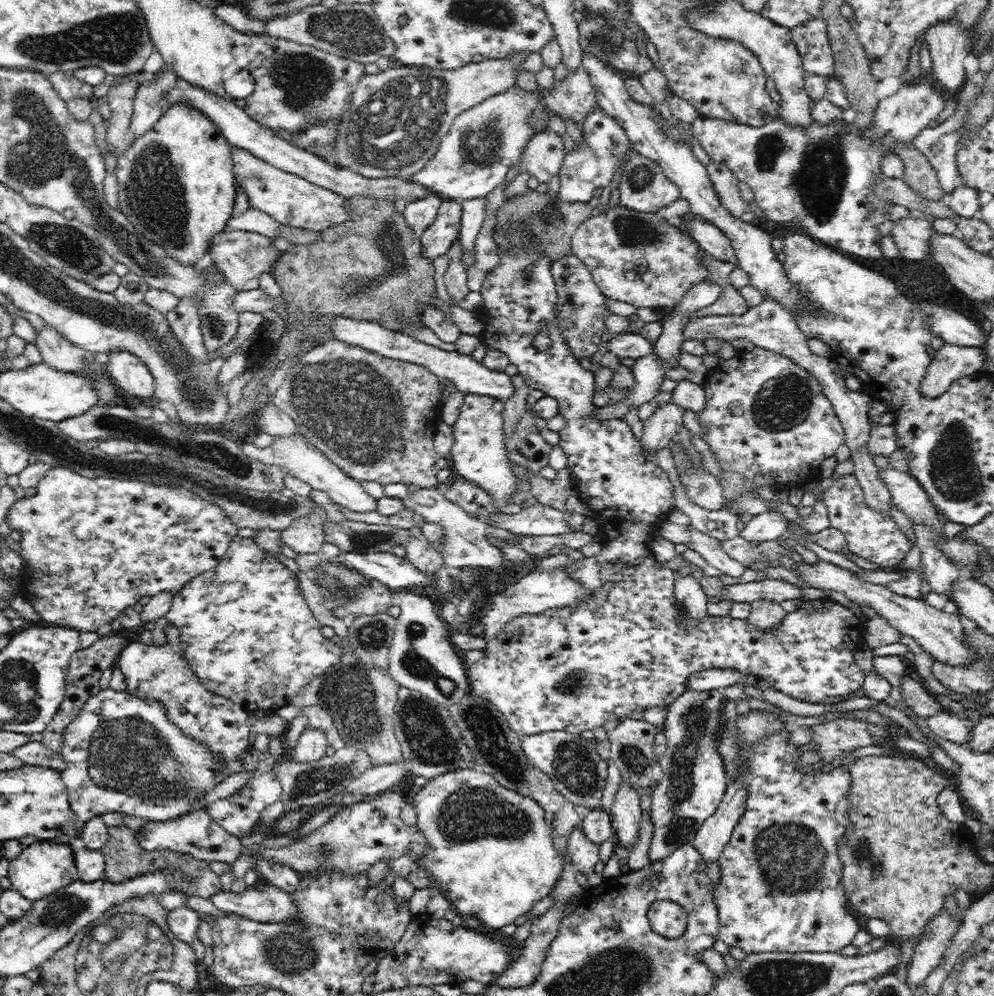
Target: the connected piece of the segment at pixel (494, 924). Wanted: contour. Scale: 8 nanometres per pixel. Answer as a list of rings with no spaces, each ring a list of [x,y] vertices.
[[[478,767],[456,769],[444,774],[438,775],[437,777],[427,779],[427,783],[422,786],[421,790],[418,791],[413,798],[413,806],[417,813],[417,827],[422,831],[422,835],[426,837],[426,854],[422,856],[422,860],[418,862],[420,865],[421,873],[428,875],[433,874],[436,880],[443,888],[447,888],[446,895],[448,900],[452,903],[453,908],[456,908],[459,915],[464,918],[475,917],[476,919],[483,922],[487,927],[501,929],[507,924],[512,924],[516,918],[523,914],[530,914],[532,906],[550,896],[553,891],[554,885],[558,882],[558,877],[561,875],[563,864],[565,863],[563,854],[558,852],[554,848],[552,840],[555,826],[548,826],[546,824],[545,810],[532,798],[522,796],[517,792],[504,788],[491,774],[486,774],[483,770]]]

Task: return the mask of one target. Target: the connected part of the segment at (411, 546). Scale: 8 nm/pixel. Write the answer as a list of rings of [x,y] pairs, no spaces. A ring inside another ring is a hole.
[[[414,526],[407,532],[409,532],[409,538],[405,545],[406,558],[417,570],[434,575],[445,565],[443,554],[436,551],[435,546],[428,543],[423,536],[422,527]]]

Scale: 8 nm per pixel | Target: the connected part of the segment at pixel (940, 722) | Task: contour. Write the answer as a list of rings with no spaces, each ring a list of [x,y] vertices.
[[[946,710],[926,718],[926,725],[932,733],[964,746],[970,738],[970,732],[972,732],[974,724],[976,724],[974,720]]]

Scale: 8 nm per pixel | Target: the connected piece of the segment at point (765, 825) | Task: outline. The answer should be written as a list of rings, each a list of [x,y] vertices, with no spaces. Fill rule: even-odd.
[[[782,727],[781,731],[768,735],[767,738],[760,739],[759,743],[752,743],[747,748],[745,752],[745,756],[747,756],[747,773],[742,778],[743,785],[747,790],[746,812],[744,812],[744,816],[735,826],[731,839],[717,860],[721,873],[713,892],[713,899],[719,912],[719,938],[728,944],[729,947],[741,948],[746,954],[763,952],[838,953],[844,946],[852,944],[856,932],[862,929],[862,926],[852,915],[852,911],[850,912],[848,907],[846,908],[846,904],[849,902],[844,894],[844,887],[840,883],[840,880],[842,880],[842,861],[838,856],[838,840],[842,840],[842,836],[846,832],[846,826],[851,822],[849,818],[850,799],[848,799],[851,784],[850,772],[842,768],[842,765],[829,772],[823,772],[821,765],[806,768],[806,771],[801,772],[796,767],[800,763],[798,751],[797,746],[790,744],[790,730],[787,727]]]

